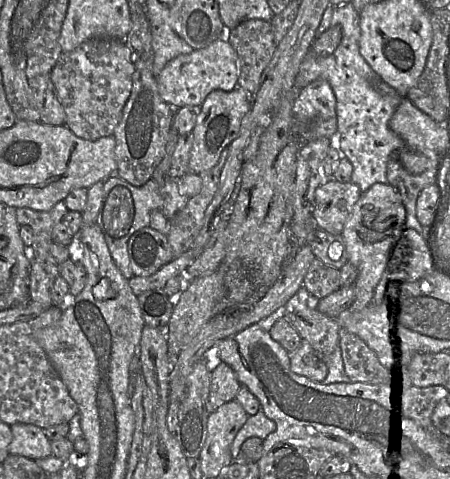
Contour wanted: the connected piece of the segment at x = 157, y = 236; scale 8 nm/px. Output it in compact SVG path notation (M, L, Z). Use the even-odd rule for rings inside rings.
M150 226L136 231L128 241L128 255L134 276L150 276L173 260L166 235Z

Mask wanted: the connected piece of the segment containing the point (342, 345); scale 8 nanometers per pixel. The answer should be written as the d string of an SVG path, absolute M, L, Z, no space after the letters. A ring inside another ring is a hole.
M339 328L339 349L350 382L383 384L386 371L366 343L347 329Z

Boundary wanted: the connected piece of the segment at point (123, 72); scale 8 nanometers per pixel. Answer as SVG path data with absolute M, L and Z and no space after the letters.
M97 38L63 53L50 74L66 114L65 126L77 137L95 141L113 136L132 90L134 65L125 40Z

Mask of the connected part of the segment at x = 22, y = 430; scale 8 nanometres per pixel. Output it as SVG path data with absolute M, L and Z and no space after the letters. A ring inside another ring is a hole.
M24 423L9 426L12 431L12 441L8 446L9 454L24 456L32 460L52 455L51 442L44 434L44 429Z

